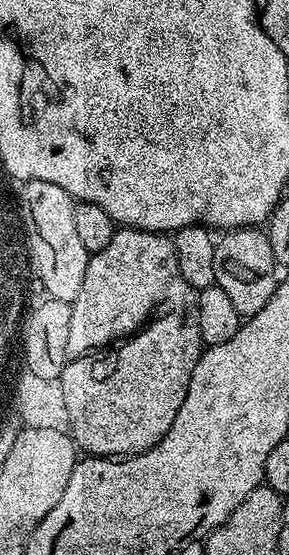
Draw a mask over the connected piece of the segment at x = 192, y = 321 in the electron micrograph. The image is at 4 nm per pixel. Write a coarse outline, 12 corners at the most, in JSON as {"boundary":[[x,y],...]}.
{"boundary":[[167,234],[89,254],[58,380],[77,448],[166,437],[202,344]]}

